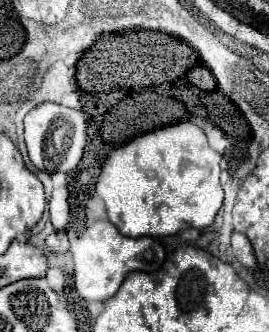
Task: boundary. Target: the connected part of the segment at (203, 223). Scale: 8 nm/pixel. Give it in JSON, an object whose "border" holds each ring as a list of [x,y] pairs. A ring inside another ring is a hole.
{"border":[[[191,115],[177,125],[149,131],[113,149],[97,179],[97,195],[105,203],[109,203],[107,207],[109,221],[125,237],[145,237],[145,235],[167,237],[189,227],[195,227],[195,229],[209,227],[215,221],[215,215],[223,205],[219,161],[223,157],[222,150],[226,150],[227,145],[228,139],[220,128],[209,121],[203,121],[201,117]]]}

